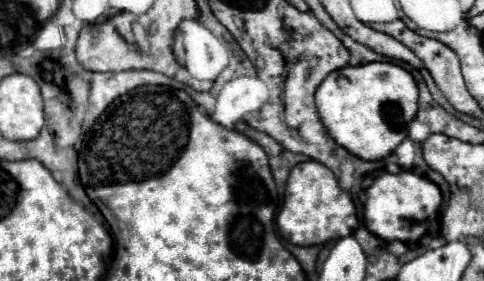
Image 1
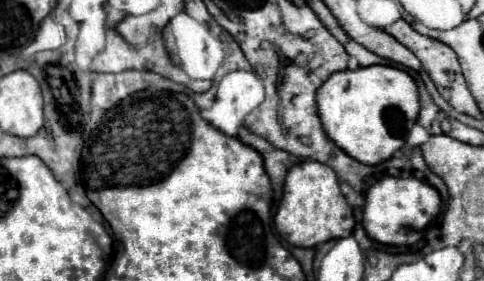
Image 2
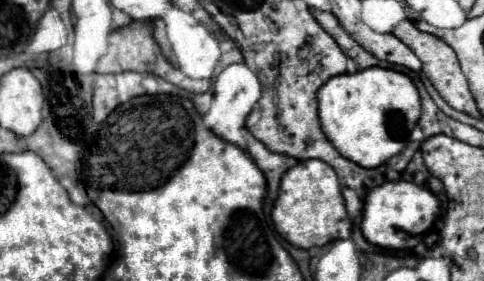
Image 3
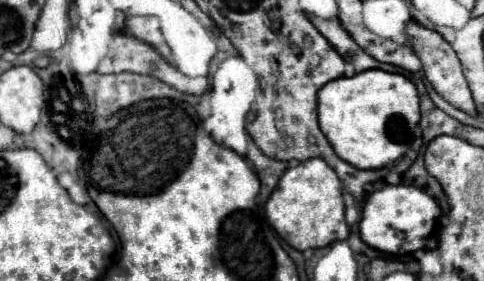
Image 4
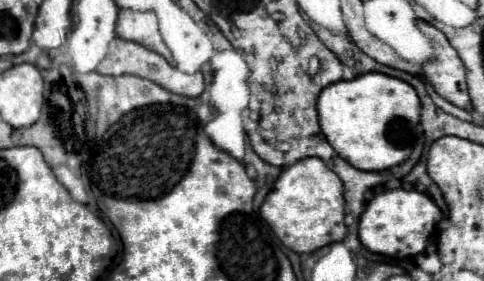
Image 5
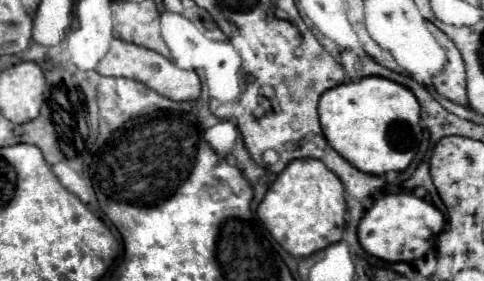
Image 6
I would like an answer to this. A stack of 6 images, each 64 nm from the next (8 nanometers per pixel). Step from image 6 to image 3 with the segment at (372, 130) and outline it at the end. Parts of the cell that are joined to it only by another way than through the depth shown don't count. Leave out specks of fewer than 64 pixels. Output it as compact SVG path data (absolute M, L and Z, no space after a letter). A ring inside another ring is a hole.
M374 66L356 74L334 76L316 96L322 132L344 158L362 168L378 168L400 154L420 118L420 96L414 82L406 74L388 68Z

